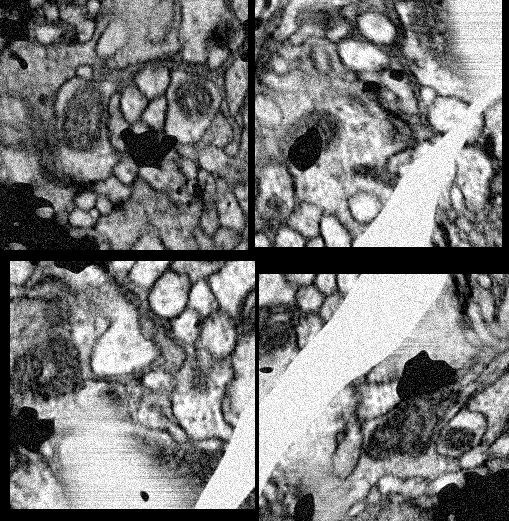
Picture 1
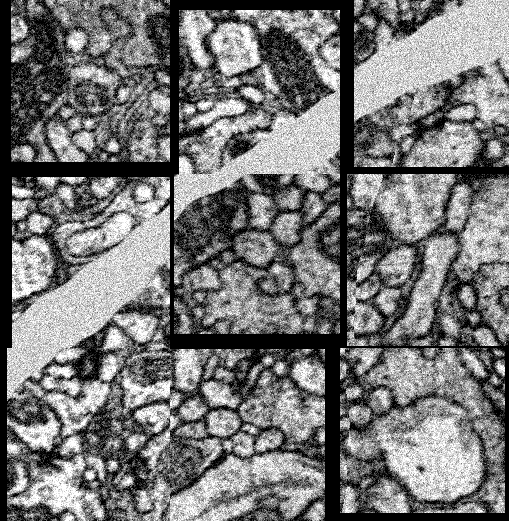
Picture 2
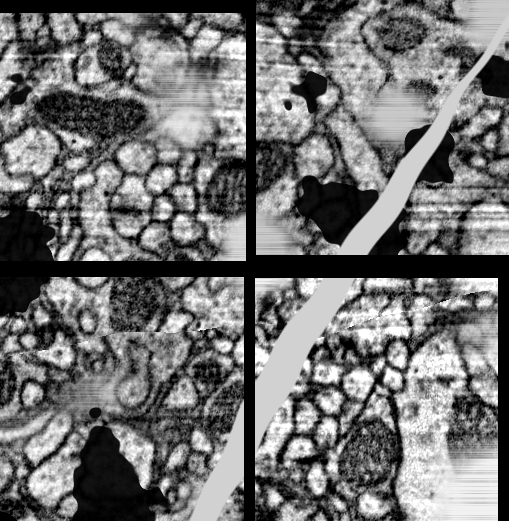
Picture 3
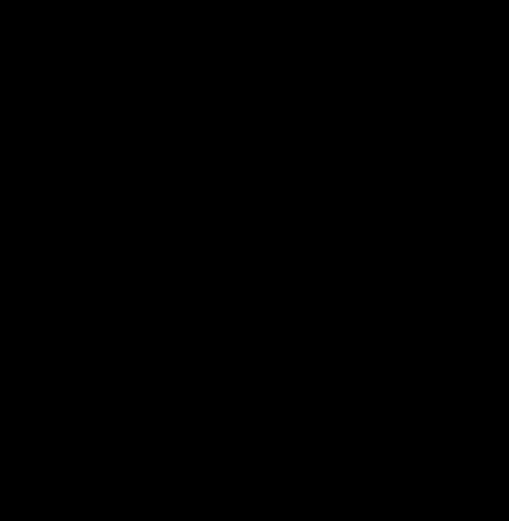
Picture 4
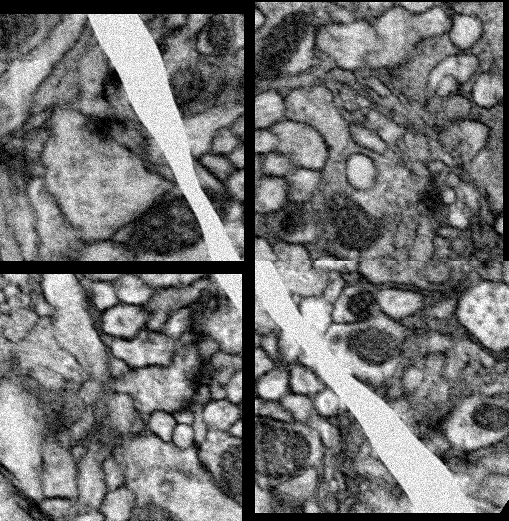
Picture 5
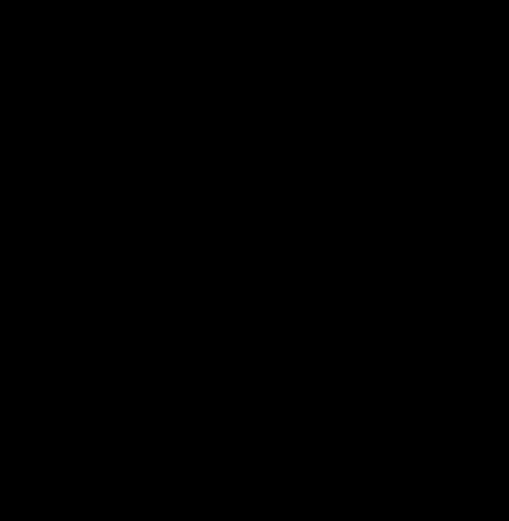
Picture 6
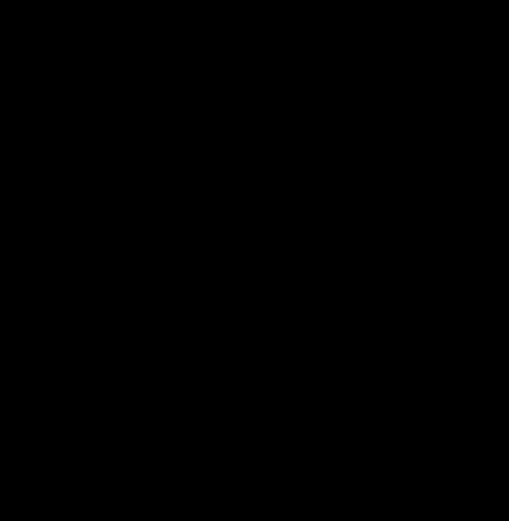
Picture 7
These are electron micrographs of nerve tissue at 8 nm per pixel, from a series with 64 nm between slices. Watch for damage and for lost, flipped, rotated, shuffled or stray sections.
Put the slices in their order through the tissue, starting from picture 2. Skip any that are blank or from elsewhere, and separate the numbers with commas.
2, 3, 5, 1

